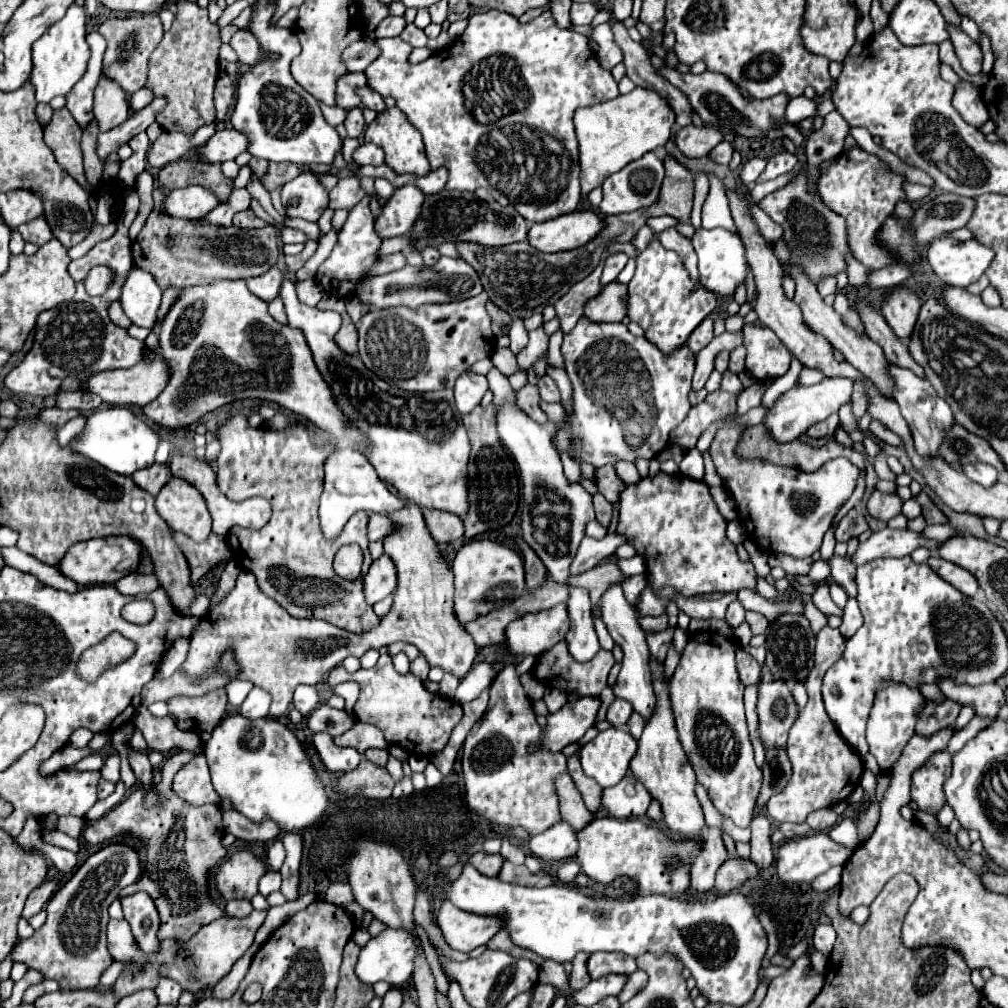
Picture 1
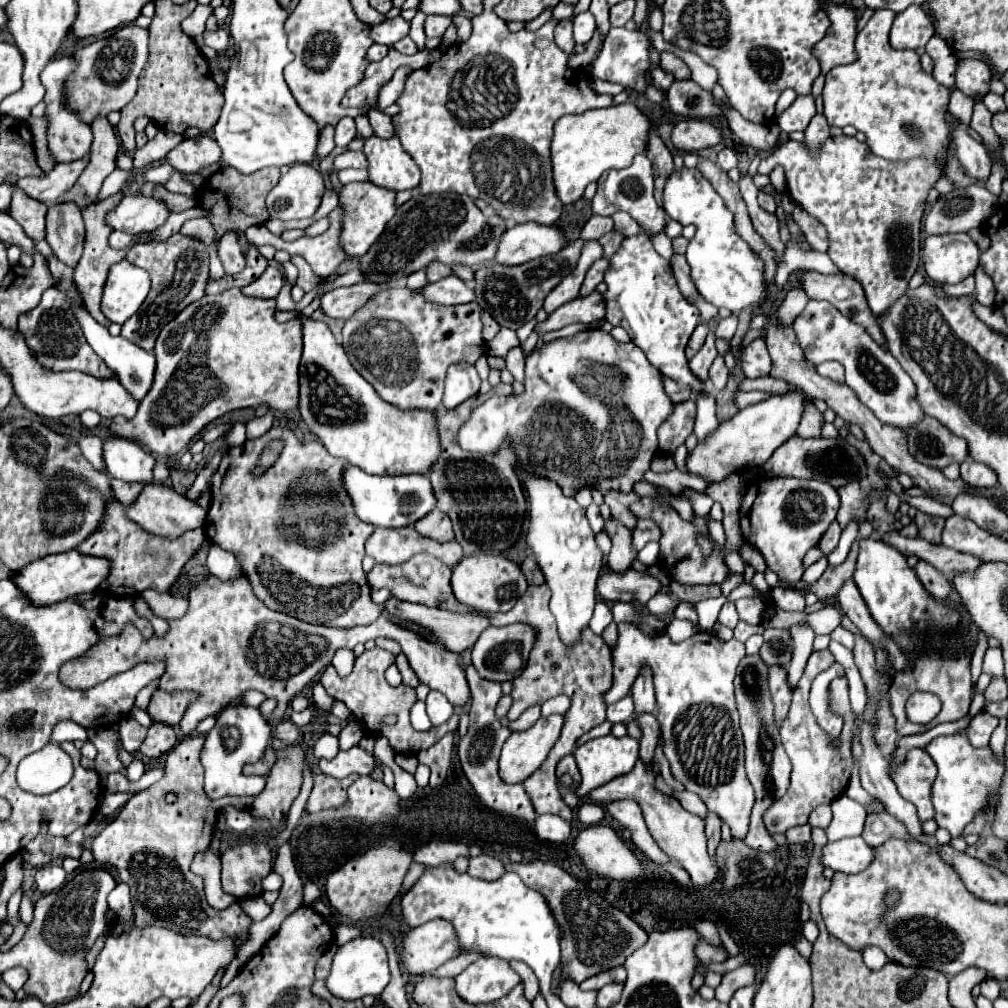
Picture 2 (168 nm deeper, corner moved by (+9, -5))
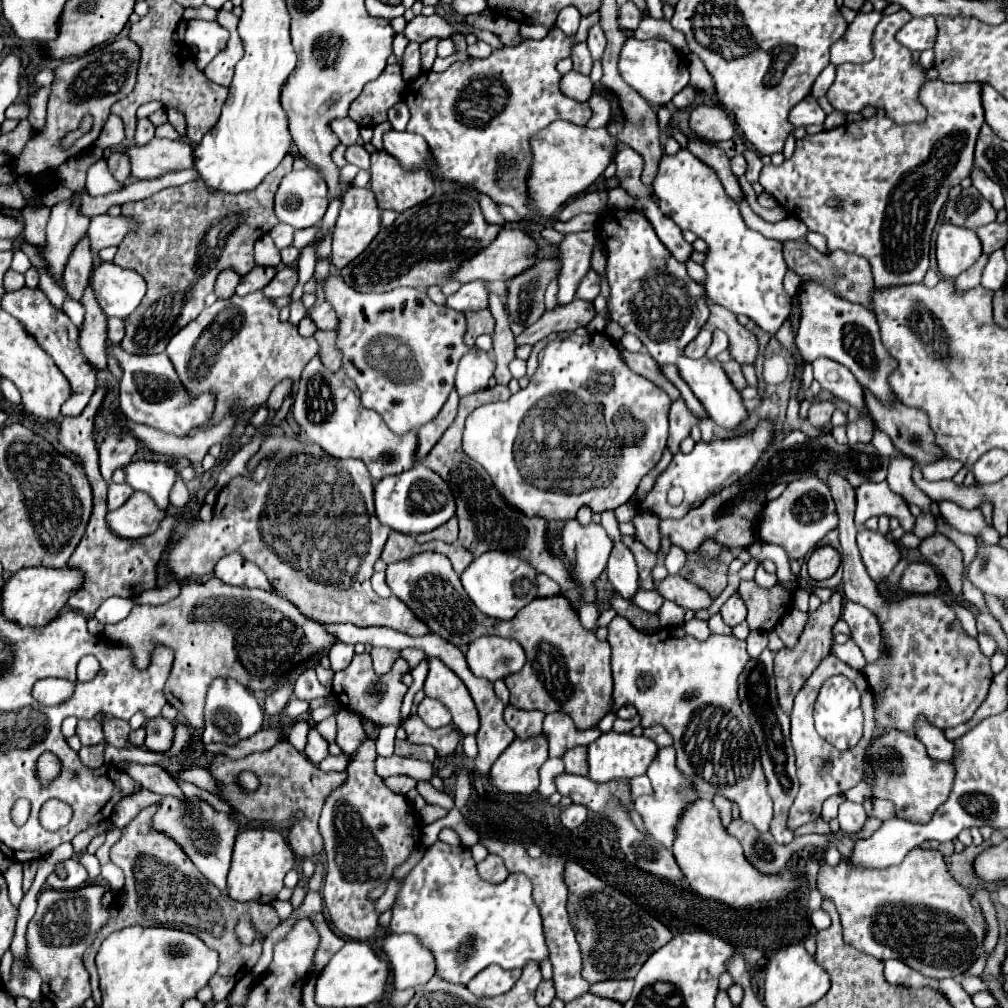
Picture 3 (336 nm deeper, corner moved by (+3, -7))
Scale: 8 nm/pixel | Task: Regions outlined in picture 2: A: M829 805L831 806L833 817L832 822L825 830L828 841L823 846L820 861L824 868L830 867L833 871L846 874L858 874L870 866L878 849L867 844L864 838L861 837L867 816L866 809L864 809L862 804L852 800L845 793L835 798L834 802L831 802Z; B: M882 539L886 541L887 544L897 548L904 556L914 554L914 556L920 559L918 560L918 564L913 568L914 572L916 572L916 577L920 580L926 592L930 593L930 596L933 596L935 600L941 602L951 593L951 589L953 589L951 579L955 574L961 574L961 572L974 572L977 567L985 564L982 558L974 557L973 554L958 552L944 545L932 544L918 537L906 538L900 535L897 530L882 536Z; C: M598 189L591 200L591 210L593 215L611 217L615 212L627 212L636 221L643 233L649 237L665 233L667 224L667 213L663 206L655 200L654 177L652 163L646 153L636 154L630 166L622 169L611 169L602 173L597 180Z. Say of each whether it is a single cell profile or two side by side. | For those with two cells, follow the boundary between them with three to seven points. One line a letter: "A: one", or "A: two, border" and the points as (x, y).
A: two, border (860, 836), (847, 836), (828, 841)
B: two, border (920, 560), (927, 561), (950, 579)
C: one

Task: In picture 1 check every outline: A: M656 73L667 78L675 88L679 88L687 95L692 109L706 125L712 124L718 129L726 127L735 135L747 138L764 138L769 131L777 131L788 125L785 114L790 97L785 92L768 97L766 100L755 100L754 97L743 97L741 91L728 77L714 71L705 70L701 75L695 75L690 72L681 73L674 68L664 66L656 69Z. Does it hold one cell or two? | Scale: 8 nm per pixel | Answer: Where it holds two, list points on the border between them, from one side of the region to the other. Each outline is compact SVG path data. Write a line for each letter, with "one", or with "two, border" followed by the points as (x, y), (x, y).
A: one

